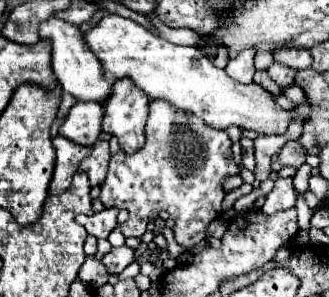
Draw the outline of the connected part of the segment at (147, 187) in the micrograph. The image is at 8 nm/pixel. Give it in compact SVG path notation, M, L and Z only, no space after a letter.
M160 100L150 102L150 114L148 114L148 122L146 122L146 144L134 154L116 152L110 158L108 176L100 186L102 188L100 200L104 206L126 208L130 212L128 222L122 226L122 234L126 238L142 236L146 232L148 222L156 214L168 212L168 216L176 222L176 226L174 226L176 242L184 248L190 248L190 246L198 244L200 240L204 240L206 226L214 218L218 218L218 214L222 210L222 198L224 198L222 182L230 176L236 176L238 166L226 158L232 142L224 130L214 130L202 122L180 122L178 124L176 116L178 116L178 110L174 110L174 106L170 106L168 102L160 102Z

